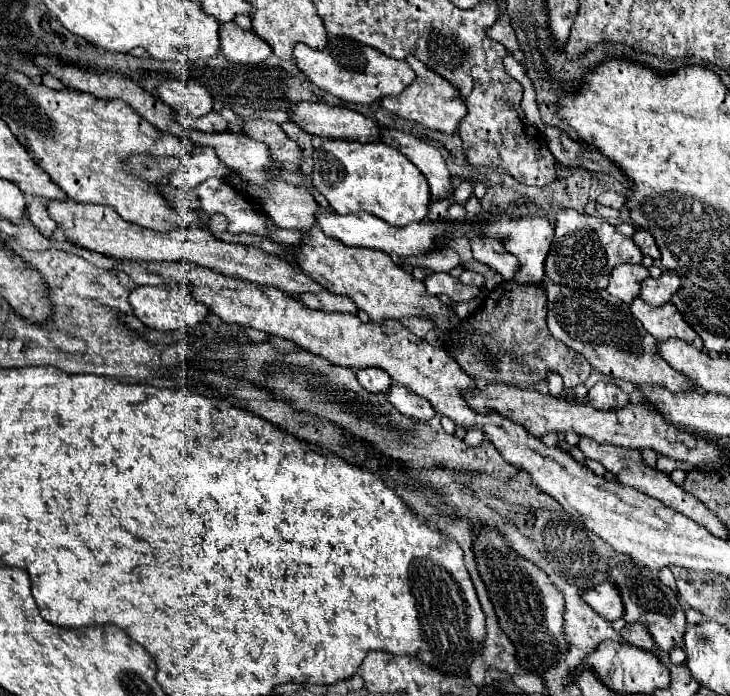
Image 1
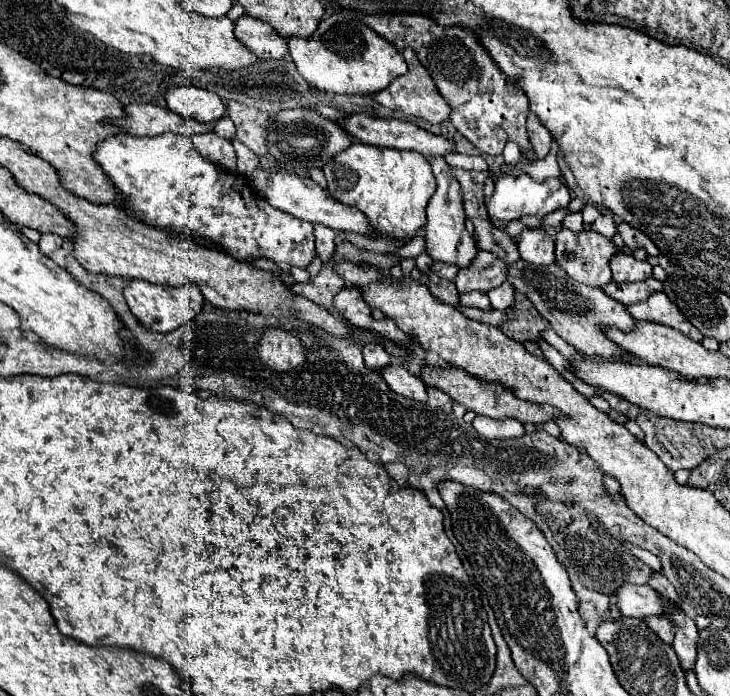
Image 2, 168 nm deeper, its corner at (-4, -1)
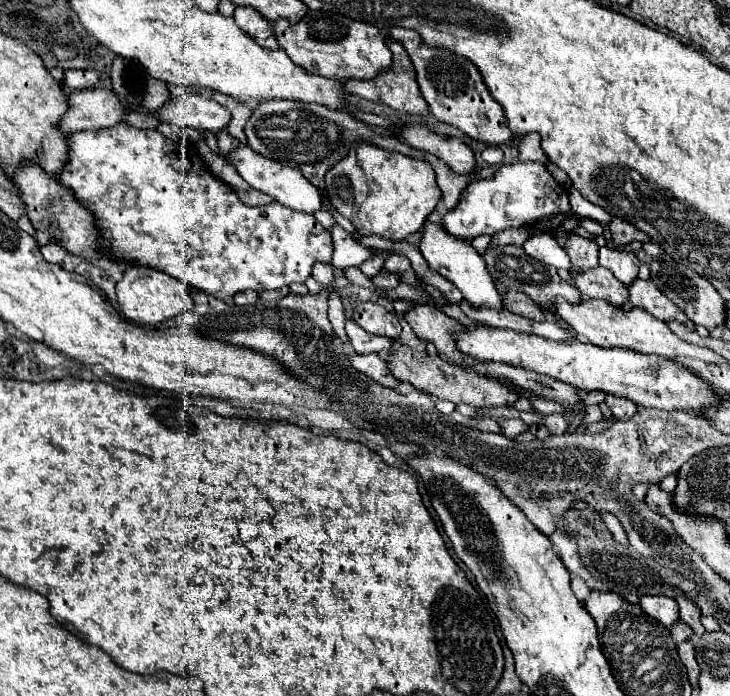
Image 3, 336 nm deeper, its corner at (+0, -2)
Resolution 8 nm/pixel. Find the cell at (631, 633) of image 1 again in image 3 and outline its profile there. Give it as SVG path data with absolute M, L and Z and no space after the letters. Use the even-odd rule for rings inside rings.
M676 622L676 624L670 628L670 632L672 632L672 638L674 638L676 644L680 644L680 642L684 642L684 640L690 640L690 638L694 636L692 628L690 628L688 624L684 624L684 622Z

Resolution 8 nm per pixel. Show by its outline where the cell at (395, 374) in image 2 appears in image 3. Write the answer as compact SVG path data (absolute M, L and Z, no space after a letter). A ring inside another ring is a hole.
M350 352L350 364L354 366L354 370L366 374L368 378L376 380L382 386L390 386L390 388L396 388L398 386L398 380L390 374L386 362L378 354Z

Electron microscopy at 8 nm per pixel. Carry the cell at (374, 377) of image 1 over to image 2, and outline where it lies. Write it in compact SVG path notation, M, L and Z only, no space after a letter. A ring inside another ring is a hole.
M364 345L362 355L366 361L366 367L374 369L374 371L382 371L382 367L392 363L392 357L380 345Z

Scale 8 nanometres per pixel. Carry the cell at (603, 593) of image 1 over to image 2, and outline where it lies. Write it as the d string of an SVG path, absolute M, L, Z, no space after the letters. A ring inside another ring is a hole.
M622 585L614 591L616 607L624 617L650 617L664 613L658 593L650 585Z

